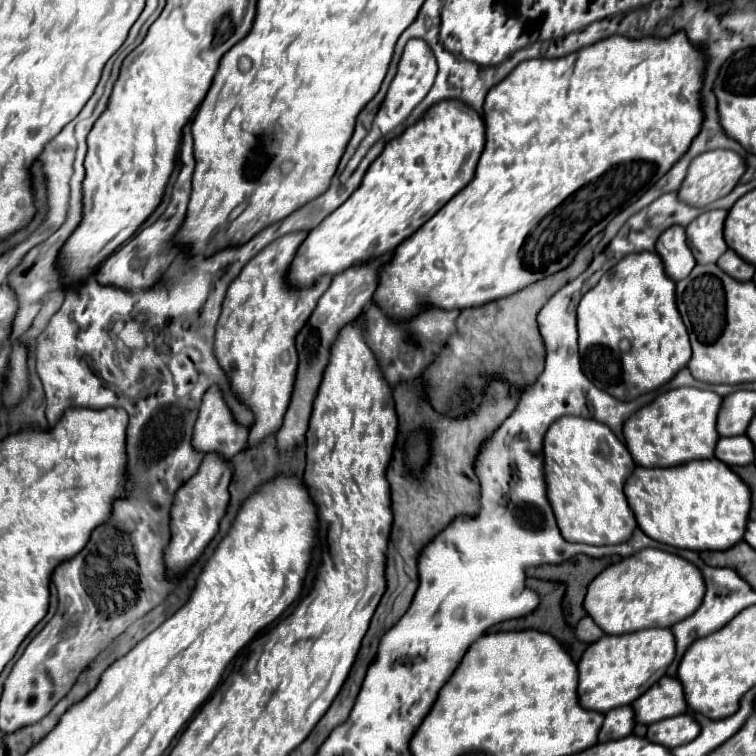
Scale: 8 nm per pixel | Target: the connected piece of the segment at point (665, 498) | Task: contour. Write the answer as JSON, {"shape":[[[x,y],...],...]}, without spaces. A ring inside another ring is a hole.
{"shape":[[[717,458],[673,468],[639,466],[627,480],[627,500],[649,538],[689,550],[727,550],[739,544],[751,512],[751,488]]]}

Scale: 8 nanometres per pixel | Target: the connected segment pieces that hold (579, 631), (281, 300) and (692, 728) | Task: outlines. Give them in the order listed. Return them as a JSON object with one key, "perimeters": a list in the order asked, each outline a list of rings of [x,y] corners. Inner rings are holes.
{"perimeters":[[[[587,616],[587,618],[583,618],[579,624],[577,624],[577,628],[575,628],[575,634],[577,634],[577,638],[579,640],[583,640],[583,642],[595,642],[595,640],[599,640],[599,636],[603,636],[603,630]]],[[[303,232],[287,234],[257,254],[231,282],[215,326],[213,356],[225,376],[229,376],[235,396],[253,412],[253,424],[245,448],[259,446],[267,436],[279,430],[283,412],[287,410],[287,400],[291,398],[291,380],[295,380],[295,332],[303,328],[317,300],[331,284],[331,278],[325,276],[309,290],[287,288],[285,272],[305,236],[307,234]]],[[[689,714],[671,716],[659,720],[649,726],[647,738],[655,744],[663,744],[667,748],[677,748],[679,744],[687,744],[687,740],[695,740],[699,736],[699,722]]]]}

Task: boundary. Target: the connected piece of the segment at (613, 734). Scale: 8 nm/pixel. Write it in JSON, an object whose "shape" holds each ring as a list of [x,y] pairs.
{"shape":[[[631,706],[615,708],[605,714],[605,722],[599,732],[599,742],[611,742],[611,740],[625,738],[625,736],[633,734],[635,724],[637,724],[635,710]]]}

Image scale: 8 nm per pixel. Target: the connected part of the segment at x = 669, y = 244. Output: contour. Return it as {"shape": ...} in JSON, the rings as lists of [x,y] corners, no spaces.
{"shape":[[[671,226],[667,228],[659,240],[657,240],[657,254],[661,256],[663,264],[665,264],[665,272],[675,280],[683,280],[687,274],[691,274],[691,270],[695,268],[695,258],[693,252],[687,244],[687,236],[685,236],[685,228],[683,226]]]}

